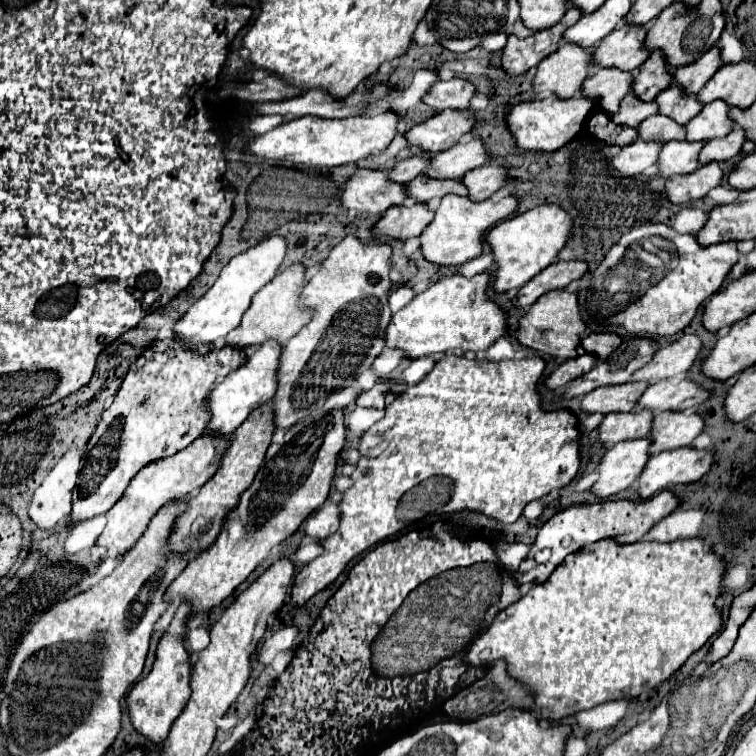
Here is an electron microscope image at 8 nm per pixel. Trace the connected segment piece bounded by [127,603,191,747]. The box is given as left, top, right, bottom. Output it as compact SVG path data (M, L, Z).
M181 603L169 631L159 643L157 649L157 659L153 663L151 673L139 681L131 693L127 695L127 707L129 707L129 719L133 729L143 735L151 745L161 745L173 725L173 721L179 717L181 709L185 707L185 697L189 697L189 655L183 647L183 635L187 631L187 621L189 621L189 605Z

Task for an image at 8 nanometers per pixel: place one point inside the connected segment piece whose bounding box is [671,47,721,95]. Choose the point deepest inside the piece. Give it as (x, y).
(690, 80)

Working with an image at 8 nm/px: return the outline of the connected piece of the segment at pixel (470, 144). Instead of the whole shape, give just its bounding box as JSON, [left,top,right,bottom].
[423,139,489,179]

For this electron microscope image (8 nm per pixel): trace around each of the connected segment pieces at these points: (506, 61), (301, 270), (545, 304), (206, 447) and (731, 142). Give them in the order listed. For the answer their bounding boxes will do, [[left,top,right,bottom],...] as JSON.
[[501,7,581,77],[225,263,309,351],[517,291,585,359],[97,437,227,561],[699,129,745,165]]

